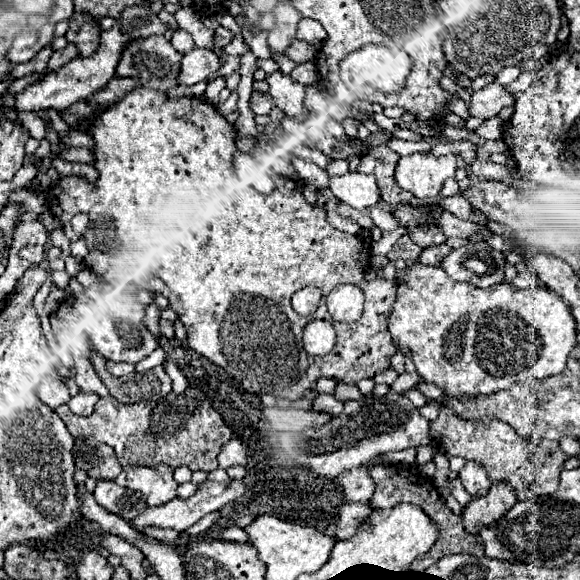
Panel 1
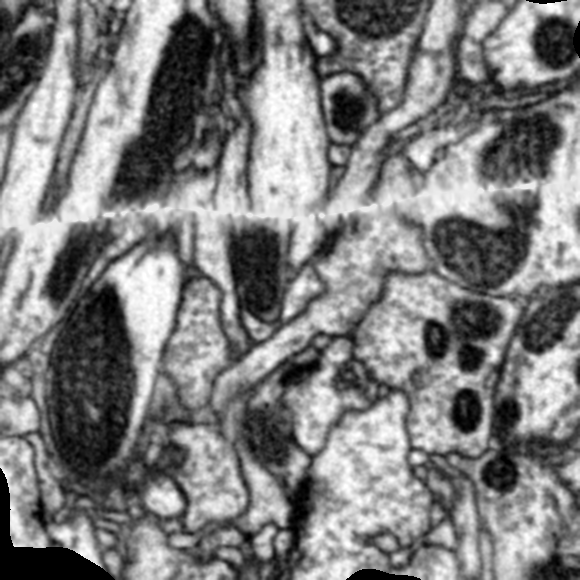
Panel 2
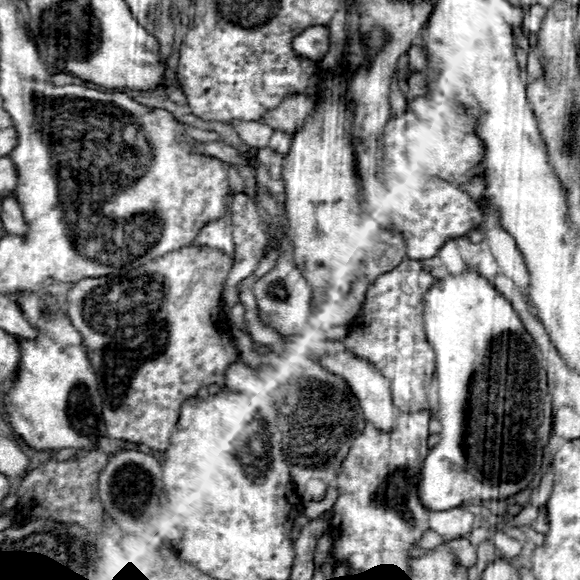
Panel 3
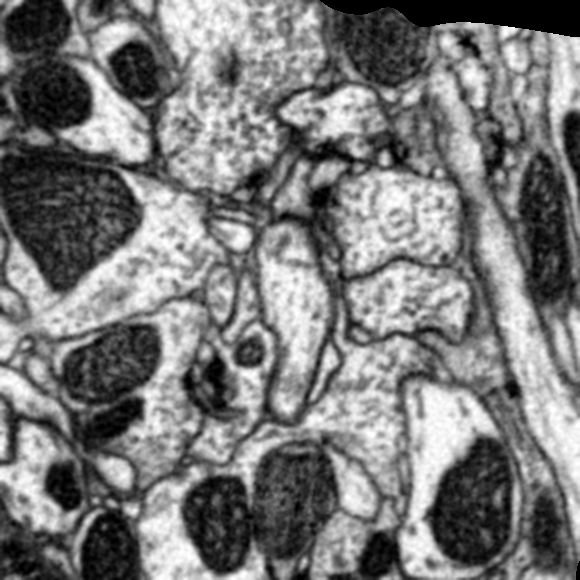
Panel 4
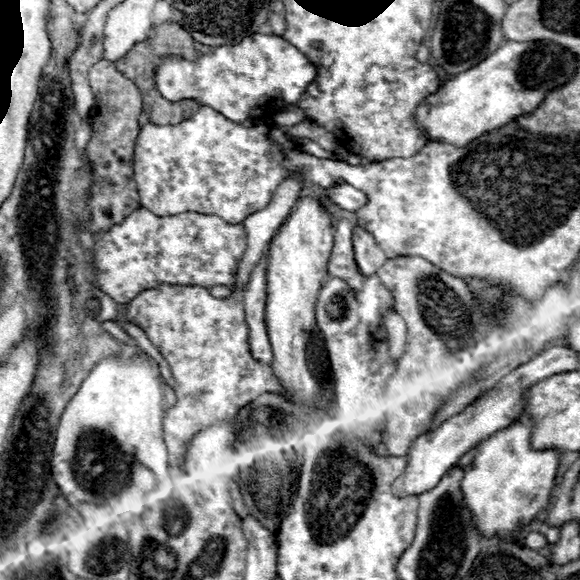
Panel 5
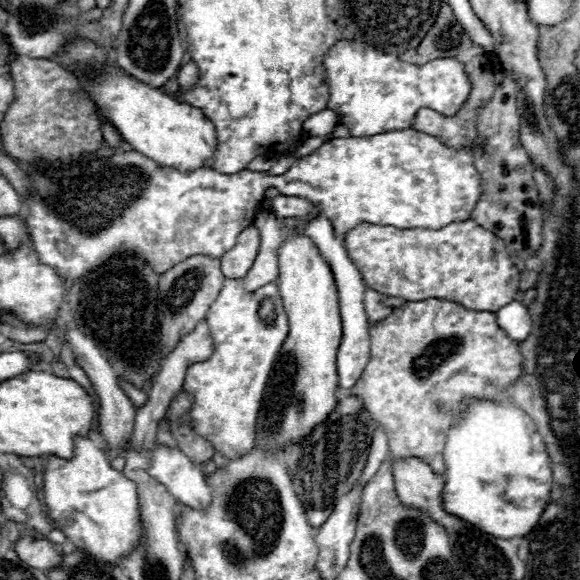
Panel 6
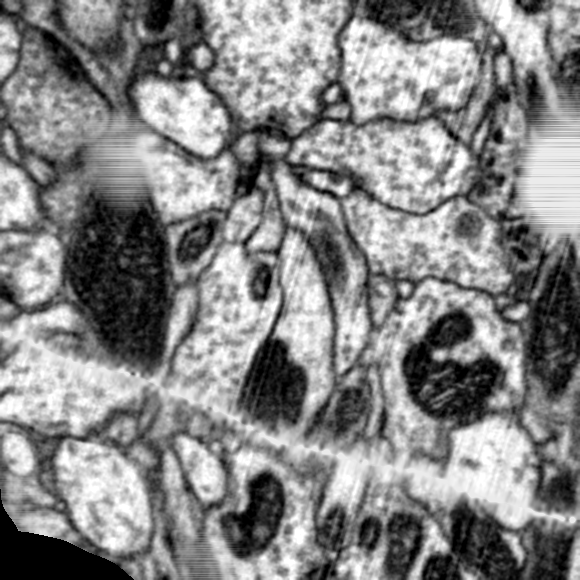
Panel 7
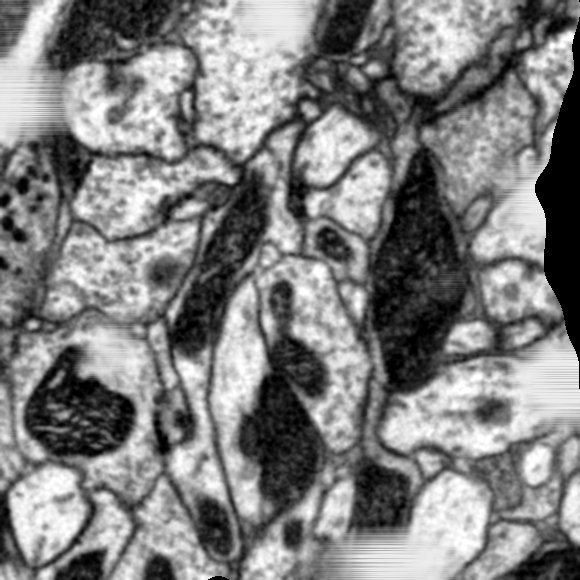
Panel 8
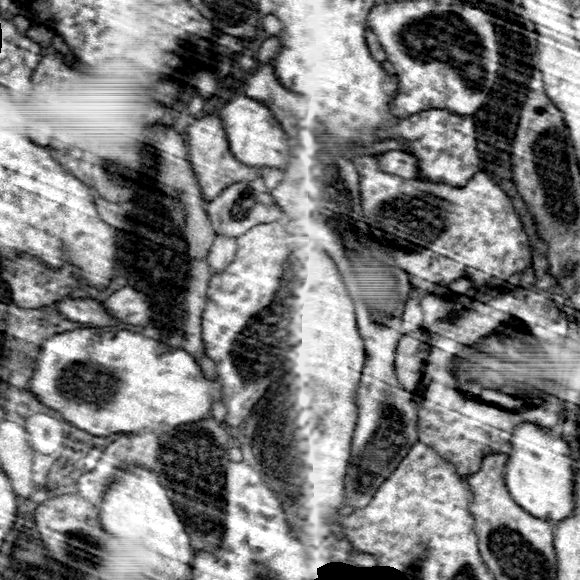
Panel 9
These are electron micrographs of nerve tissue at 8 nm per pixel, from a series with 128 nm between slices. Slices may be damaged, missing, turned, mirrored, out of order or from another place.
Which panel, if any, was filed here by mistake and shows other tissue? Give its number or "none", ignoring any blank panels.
1

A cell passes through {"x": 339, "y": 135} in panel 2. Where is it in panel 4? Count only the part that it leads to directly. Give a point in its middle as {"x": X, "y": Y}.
{"x": 295, "y": 198}

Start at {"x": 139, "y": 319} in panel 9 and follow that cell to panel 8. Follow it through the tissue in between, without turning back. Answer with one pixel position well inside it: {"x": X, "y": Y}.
{"x": 469, "y": 337}

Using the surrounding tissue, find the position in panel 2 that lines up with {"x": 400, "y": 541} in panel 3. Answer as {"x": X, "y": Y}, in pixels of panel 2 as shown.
{"x": 184, "y": 546}

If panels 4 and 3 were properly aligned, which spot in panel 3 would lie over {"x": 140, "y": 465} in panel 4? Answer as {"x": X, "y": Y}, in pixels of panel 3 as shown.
{"x": 163, "y": 401}

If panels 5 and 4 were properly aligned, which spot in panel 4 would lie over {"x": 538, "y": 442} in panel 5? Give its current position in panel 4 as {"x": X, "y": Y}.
{"x": 22, "y": 462}

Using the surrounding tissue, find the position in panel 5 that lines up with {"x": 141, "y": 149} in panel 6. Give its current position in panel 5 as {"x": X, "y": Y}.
{"x": 468, "y": 142}

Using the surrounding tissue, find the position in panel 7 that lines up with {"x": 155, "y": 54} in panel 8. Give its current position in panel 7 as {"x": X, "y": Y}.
{"x": 378, "y": 27}

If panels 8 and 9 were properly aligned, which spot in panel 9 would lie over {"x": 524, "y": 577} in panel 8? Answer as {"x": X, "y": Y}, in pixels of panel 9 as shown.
{"x": 55, "y": 552}

